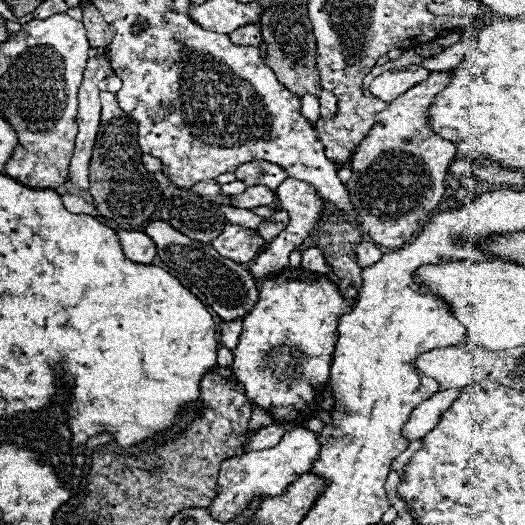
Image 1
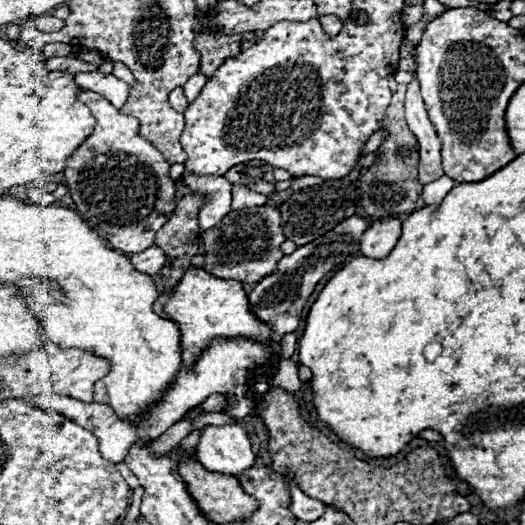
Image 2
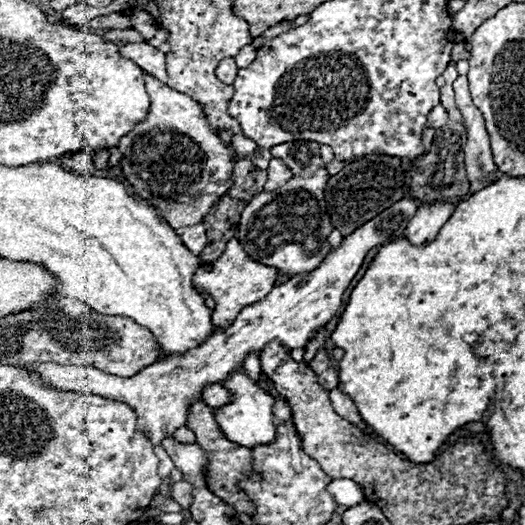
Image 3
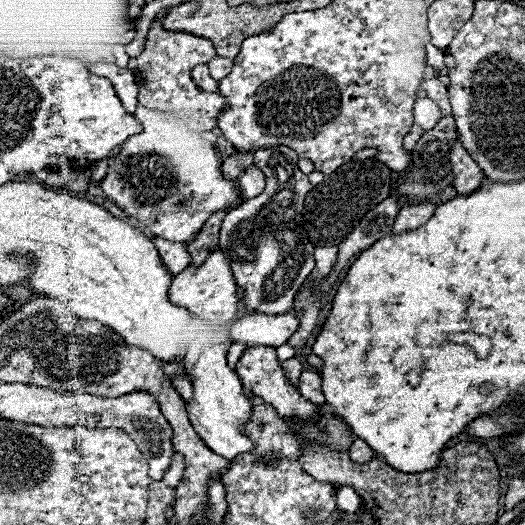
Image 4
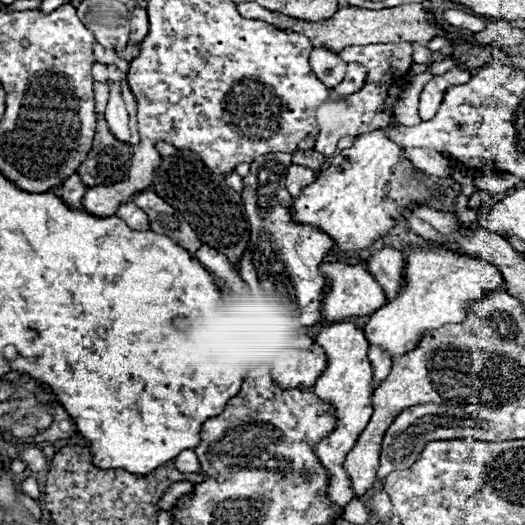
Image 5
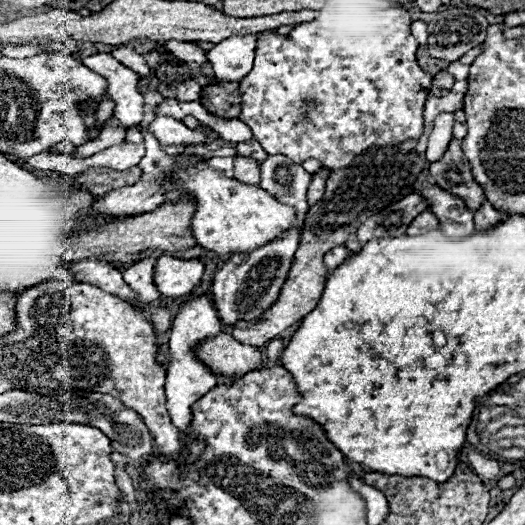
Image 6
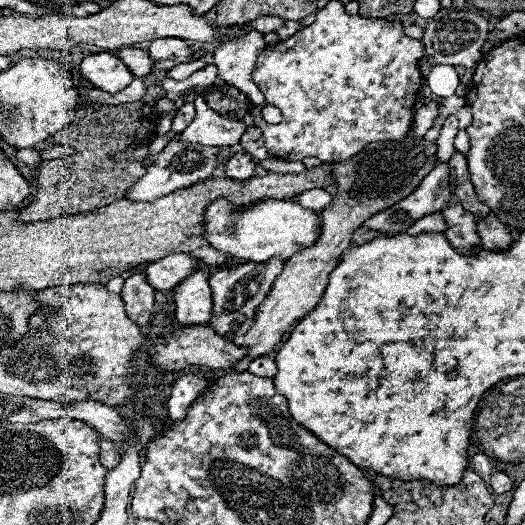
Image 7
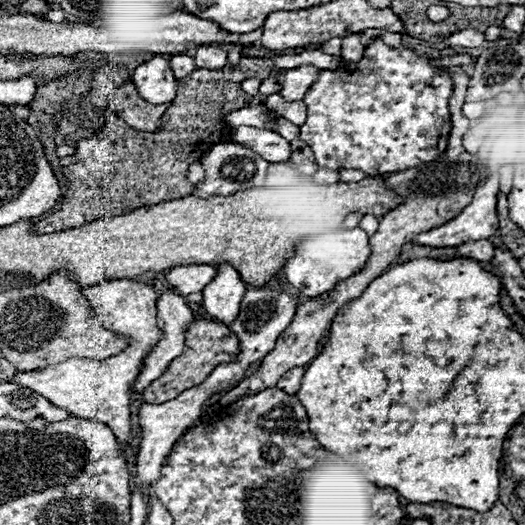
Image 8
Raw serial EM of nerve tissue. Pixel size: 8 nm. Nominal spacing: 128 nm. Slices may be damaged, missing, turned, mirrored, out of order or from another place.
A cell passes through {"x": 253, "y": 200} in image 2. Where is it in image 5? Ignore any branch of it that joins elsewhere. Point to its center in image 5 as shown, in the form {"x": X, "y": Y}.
{"x": 297, "y": 177}

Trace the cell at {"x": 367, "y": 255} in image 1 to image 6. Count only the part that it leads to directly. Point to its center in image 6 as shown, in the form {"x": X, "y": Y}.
{"x": 140, "y": 278}

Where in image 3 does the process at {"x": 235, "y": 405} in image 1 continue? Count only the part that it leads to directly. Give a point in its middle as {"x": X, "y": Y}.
{"x": 463, "y": 488}

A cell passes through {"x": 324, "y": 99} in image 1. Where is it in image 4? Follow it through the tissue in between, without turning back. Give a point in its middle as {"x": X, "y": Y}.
{"x": 202, "y": 78}

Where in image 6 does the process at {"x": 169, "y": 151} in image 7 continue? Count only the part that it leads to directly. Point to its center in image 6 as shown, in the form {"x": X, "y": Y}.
{"x": 152, "y": 189}

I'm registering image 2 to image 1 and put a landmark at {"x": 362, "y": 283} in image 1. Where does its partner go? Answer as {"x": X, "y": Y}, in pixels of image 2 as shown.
{"x": 153, "y": 288}

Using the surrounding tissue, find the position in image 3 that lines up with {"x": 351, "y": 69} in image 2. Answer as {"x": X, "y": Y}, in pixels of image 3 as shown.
{"x": 401, "y": 54}

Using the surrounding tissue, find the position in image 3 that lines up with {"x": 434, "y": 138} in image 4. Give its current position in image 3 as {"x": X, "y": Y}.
{"x": 457, "y": 133}

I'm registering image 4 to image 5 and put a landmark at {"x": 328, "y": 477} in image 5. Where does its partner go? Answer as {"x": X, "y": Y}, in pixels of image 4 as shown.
{"x": 218, "y": 470}

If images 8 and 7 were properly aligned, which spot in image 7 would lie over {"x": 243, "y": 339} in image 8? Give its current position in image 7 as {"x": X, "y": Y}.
{"x": 210, "y": 327}

